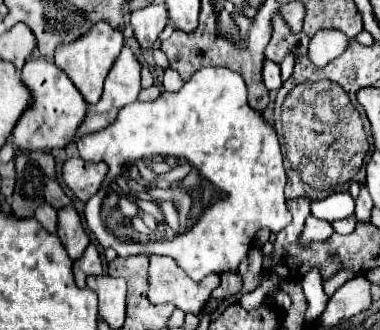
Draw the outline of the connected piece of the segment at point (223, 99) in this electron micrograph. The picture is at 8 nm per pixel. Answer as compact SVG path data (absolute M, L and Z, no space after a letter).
M205 67L199 69L179 91L175 93L163 93L157 101L143 103L135 101L127 107L123 107L117 115L117 121L111 127L105 127L95 133L87 133L77 141L77 149L85 161L105 161L109 165L107 181L115 181L129 165L135 161L141 161L145 157L177 157L177 159L187 159L207 183L217 189L217 199L209 207L203 209L195 225L181 233L179 239L173 241L155 241L153 247L149 243L133 243L133 241L119 241L109 229L105 219L101 217L101 189L93 199L87 201L85 205L85 219L89 229L95 233L97 241L109 249L113 247L119 257L129 257L129 255L149 255L149 253L159 253L159 255L171 255L185 267L187 275L193 281L203 279L209 273L223 273L223 271L237 271L239 263L249 255L251 243L255 239L255 233L263 227L269 227L273 233L279 233L291 223L291 211L287 209L285 203L285 171L283 171L283 161L281 161L281 147L275 129L265 123L263 115L255 109L249 107L247 103L247 85L245 79L227 69L227 67Z

